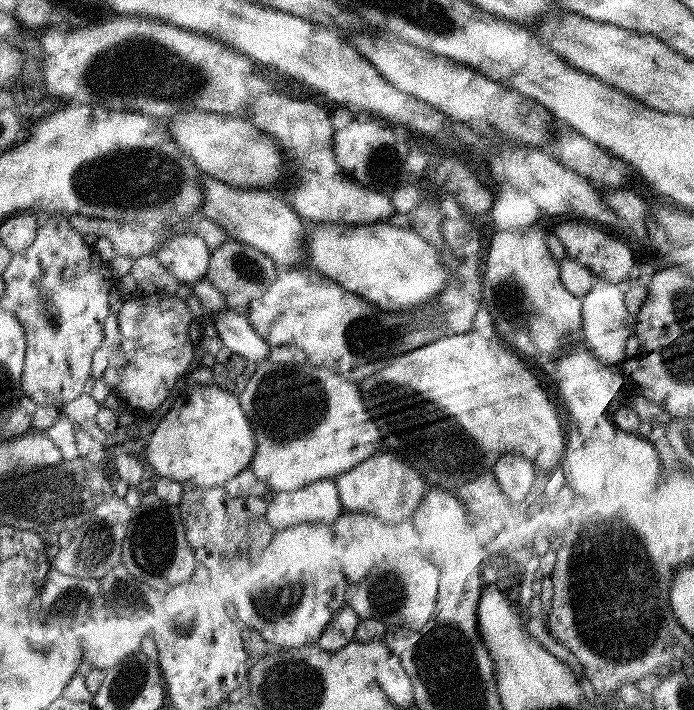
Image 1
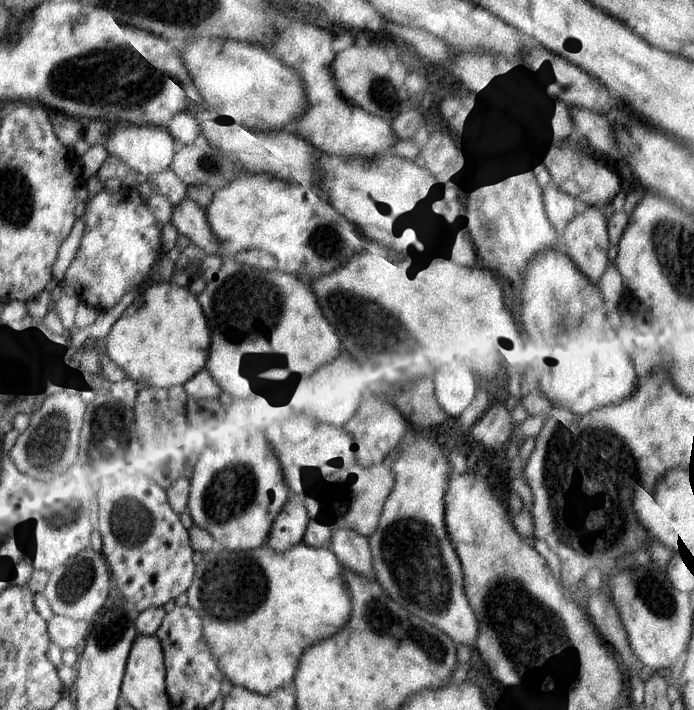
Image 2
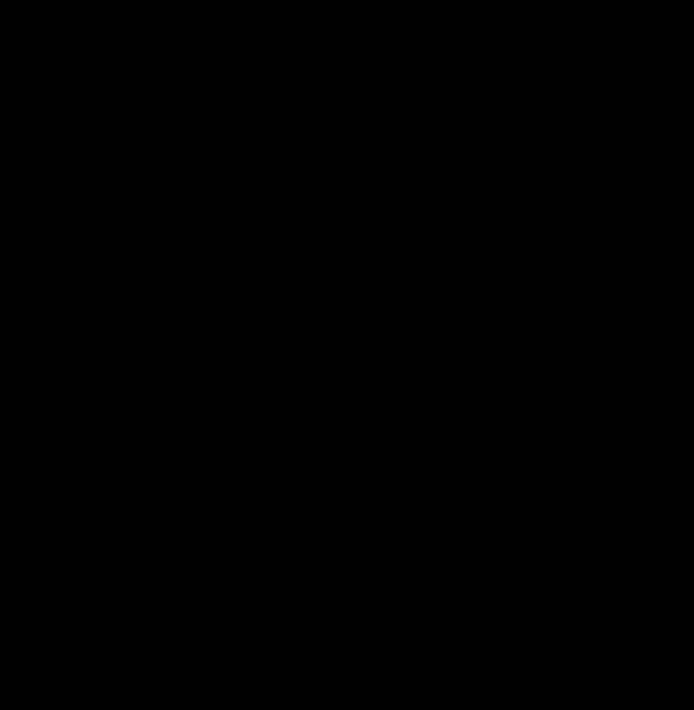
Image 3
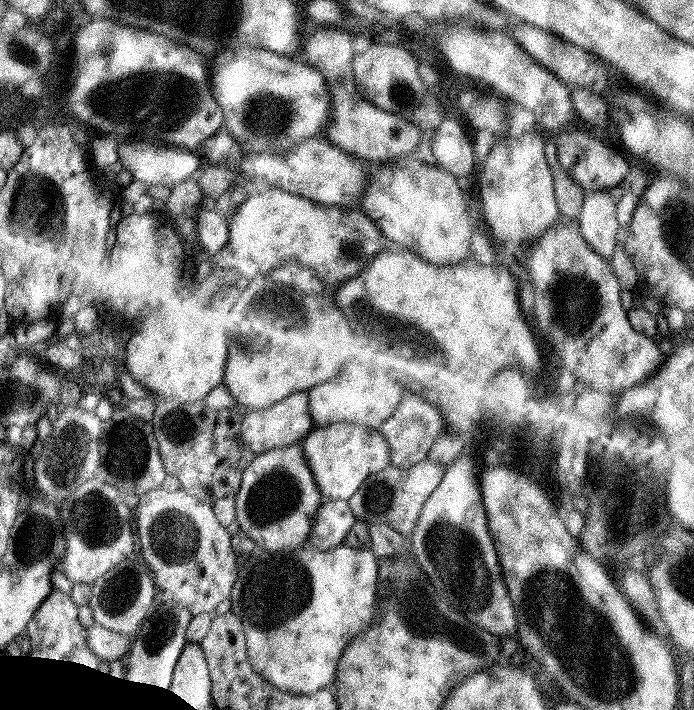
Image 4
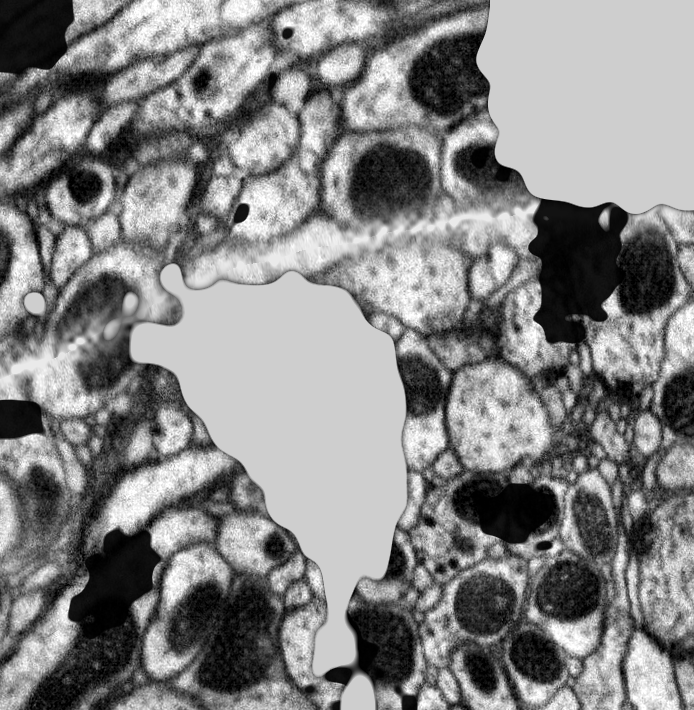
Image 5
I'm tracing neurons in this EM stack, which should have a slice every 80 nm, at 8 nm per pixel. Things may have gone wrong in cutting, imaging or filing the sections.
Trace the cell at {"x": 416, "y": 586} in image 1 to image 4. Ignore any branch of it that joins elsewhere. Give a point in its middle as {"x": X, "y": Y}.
{"x": 392, "y": 498}

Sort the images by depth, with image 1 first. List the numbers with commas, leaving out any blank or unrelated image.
1, 2, 4, 5

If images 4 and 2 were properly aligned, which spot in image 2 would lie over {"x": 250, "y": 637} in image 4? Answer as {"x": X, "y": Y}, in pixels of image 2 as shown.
{"x": 205, "y": 629}

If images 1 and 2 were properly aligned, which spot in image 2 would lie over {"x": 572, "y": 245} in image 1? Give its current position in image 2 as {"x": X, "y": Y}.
{"x": 558, "y": 178}

